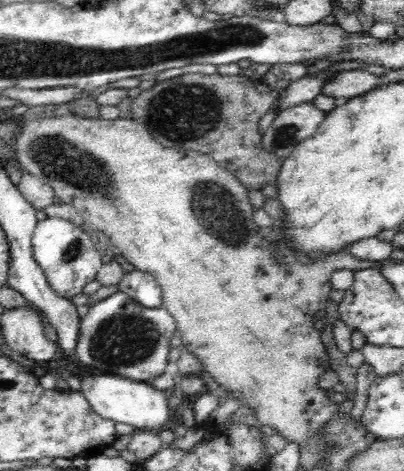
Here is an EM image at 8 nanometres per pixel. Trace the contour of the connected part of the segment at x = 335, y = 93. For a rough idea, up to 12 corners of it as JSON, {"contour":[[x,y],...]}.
{"contour":[[362,69],[342,71],[323,89],[337,102],[368,94],[379,82]]}

